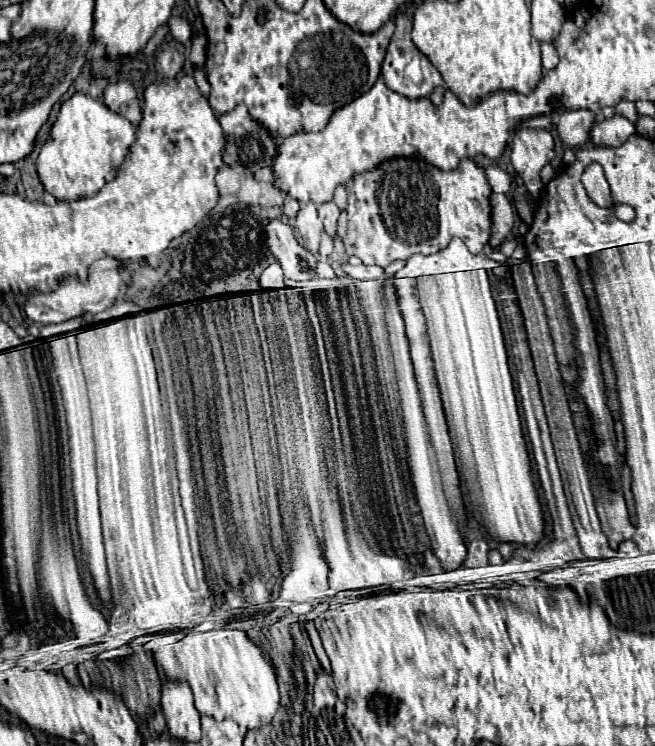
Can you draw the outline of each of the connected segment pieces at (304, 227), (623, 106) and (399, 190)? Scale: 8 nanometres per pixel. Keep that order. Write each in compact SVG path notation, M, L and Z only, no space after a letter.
M307 202L307 204L301 206L297 220L295 220L295 230L297 230L297 238L301 240L301 244L317 256L319 240L321 240L321 234L323 234L323 222L317 216L315 204Z
M621 100L617 106L615 106L615 114L619 116L625 116L627 120L635 122L637 120L637 110L635 110L635 104L629 102L629 100Z
M419 158L385 160L377 168L353 176L345 250L367 266L387 268L393 260L407 260L413 254L435 254L457 236L471 254L483 254L491 236L489 196L487 174L471 158L461 160L459 168L449 172Z

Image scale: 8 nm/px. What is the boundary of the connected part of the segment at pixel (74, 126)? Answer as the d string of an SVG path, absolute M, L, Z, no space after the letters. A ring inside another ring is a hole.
M77 92L61 104L57 120L49 130L49 140L41 146L35 168L45 190L57 200L73 202L89 198L95 196L105 186L105 182L117 174L133 142L135 130L127 118L111 112L103 100L99 102L87 94Z

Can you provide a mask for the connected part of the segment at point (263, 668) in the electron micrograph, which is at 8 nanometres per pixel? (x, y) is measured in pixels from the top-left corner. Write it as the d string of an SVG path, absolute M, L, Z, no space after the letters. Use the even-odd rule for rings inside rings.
M211 630L211 632L189 632L177 644L159 648L155 652L157 662L163 664L163 672L169 680L187 680L195 694L195 708L201 714L213 716L215 720L231 718L241 730L267 726L279 710L279 686L273 664L267 662L265 652L257 646L243 630Z

